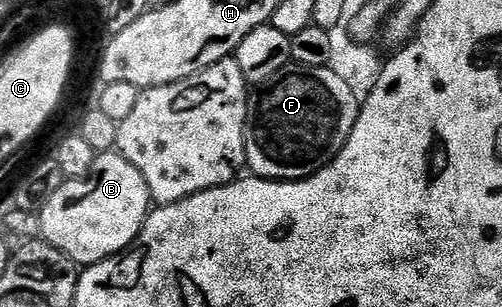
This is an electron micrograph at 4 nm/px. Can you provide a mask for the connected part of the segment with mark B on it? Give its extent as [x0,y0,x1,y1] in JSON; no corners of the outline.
[40,152,151,267]

